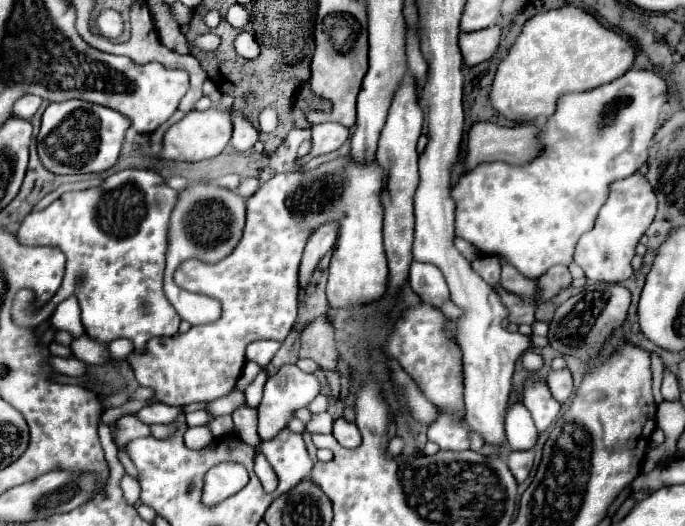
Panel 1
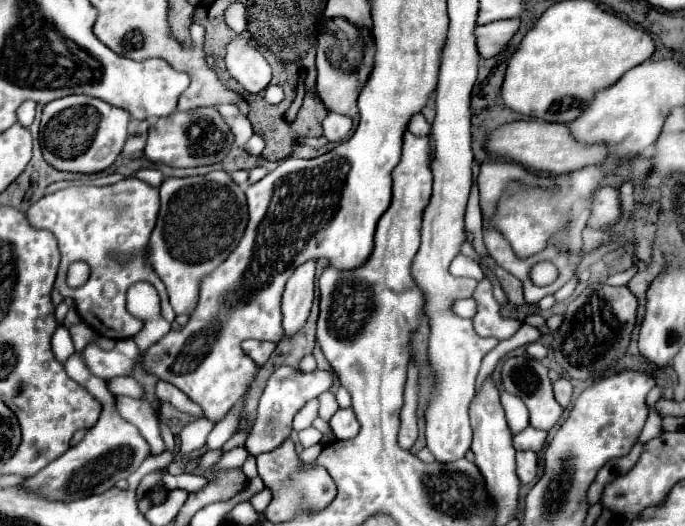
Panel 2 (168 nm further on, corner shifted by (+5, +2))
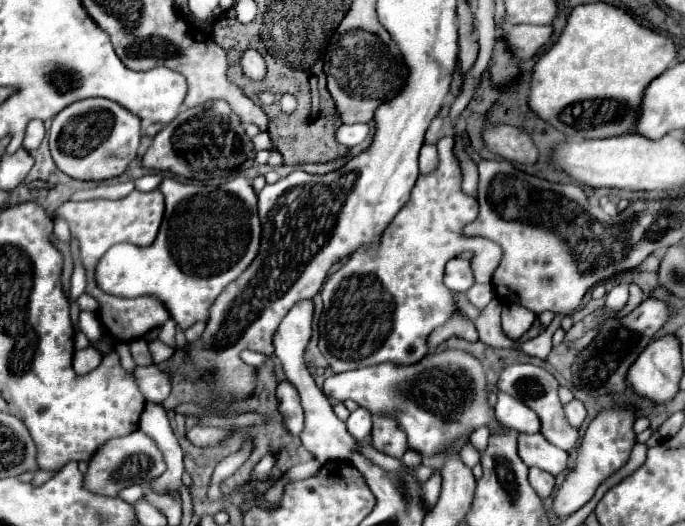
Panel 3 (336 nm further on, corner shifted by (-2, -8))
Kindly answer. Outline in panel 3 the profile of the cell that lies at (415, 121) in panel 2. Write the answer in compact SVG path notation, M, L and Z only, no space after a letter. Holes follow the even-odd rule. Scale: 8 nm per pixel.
M424 145L420 149L420 171L432 173L438 167L438 153L436 153L436 145Z

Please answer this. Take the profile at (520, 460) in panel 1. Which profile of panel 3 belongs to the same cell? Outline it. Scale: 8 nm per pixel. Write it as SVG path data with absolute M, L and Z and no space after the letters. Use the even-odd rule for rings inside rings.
M532 467L532 469L530 469L530 485L534 487L534 491L536 491L542 499L546 499L546 497L550 497L550 493L554 491L554 475L550 475L550 473L542 471L542 469Z

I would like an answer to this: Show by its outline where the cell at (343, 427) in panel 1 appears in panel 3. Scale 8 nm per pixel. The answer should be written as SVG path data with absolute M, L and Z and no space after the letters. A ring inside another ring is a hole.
M358 407L356 411L350 413L350 417L346 419L346 425L348 425L348 431L362 443L372 431L372 413Z

